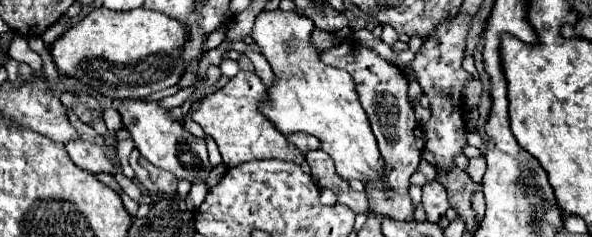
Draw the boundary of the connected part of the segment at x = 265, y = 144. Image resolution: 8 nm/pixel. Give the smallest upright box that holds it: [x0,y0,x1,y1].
[191,71,305,167]

